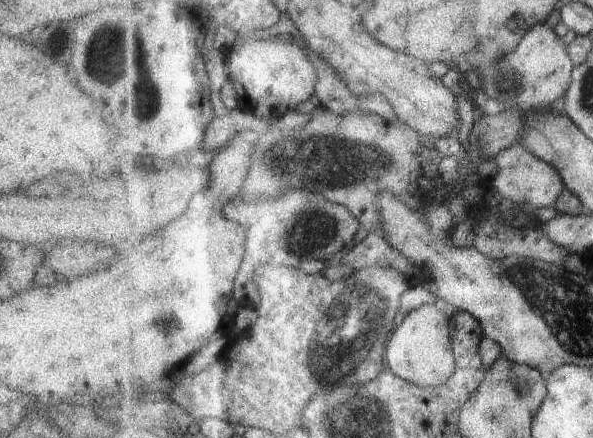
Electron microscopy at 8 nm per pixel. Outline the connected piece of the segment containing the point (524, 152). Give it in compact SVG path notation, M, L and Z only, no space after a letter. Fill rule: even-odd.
M516 144L502 150L498 155L499 176L494 180L494 189L499 190L503 196L521 206L551 207L557 203L558 198L565 191L567 185L559 169L550 162L538 157L526 148L526 145Z

